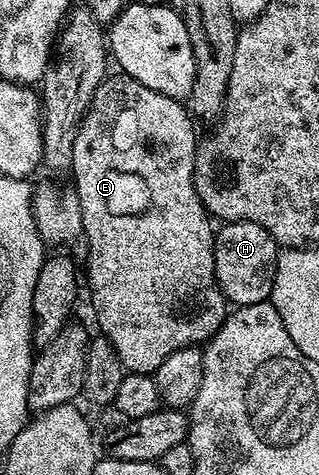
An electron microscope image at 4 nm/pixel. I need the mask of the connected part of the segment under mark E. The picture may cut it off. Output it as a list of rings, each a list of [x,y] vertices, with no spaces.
[[[124,74],[106,75],[105,81],[97,87],[87,114],[81,119],[73,143],[73,167],[71,177],[77,183],[75,197],[81,209],[83,244],[89,247],[89,257],[83,260],[83,272],[89,275],[89,292],[93,295],[93,308],[97,311],[97,324],[100,335],[106,336],[115,346],[115,354],[119,354],[119,362],[126,373],[156,373],[163,361],[175,350],[192,348],[208,342],[219,330],[227,315],[227,301],[215,279],[215,254],[213,253],[213,237],[215,224],[205,211],[199,194],[195,194],[193,185],[193,163],[197,157],[199,135],[193,129],[194,117],[184,103],[175,98],[167,98],[167,94],[159,94],[159,90],[151,90],[151,86],[143,86],[135,78]]]

